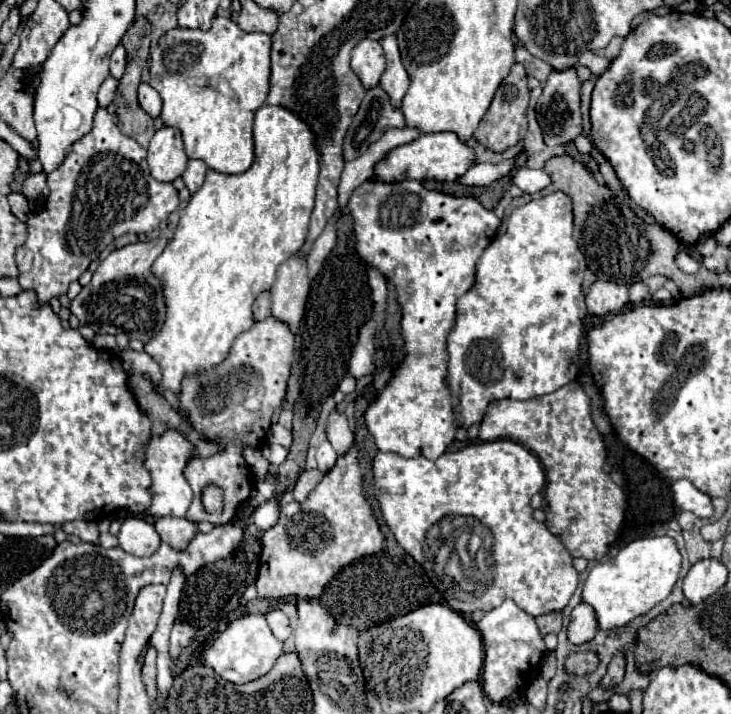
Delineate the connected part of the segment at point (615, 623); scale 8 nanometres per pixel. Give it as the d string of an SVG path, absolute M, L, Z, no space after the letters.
M642 537L628 543L618 551L616 557L596 565L582 591L582 601L596 609L596 619L600 629L618 629L632 619L648 613L656 603L666 599L678 581L682 557L672 537Z

